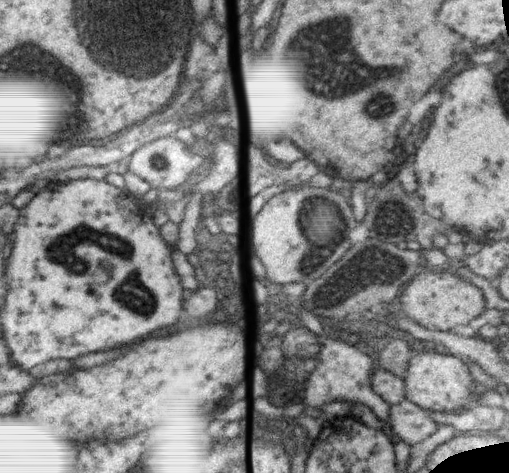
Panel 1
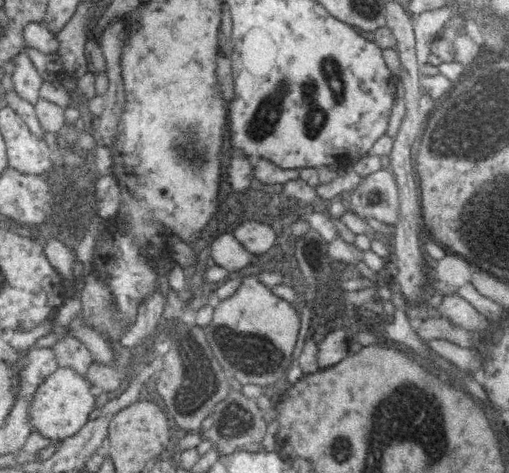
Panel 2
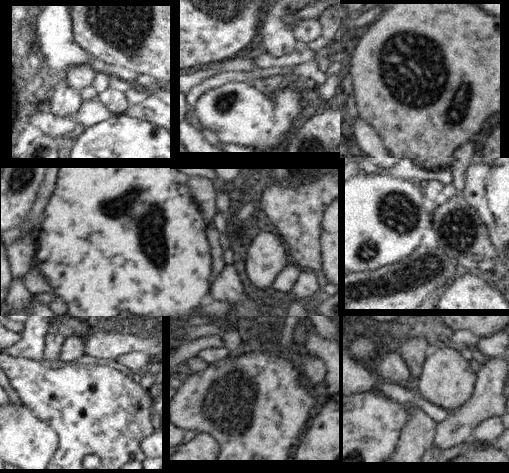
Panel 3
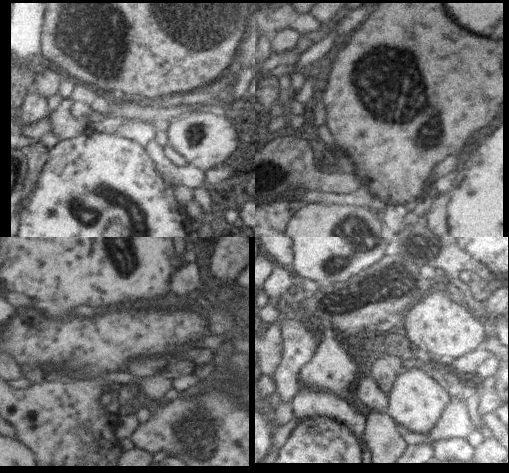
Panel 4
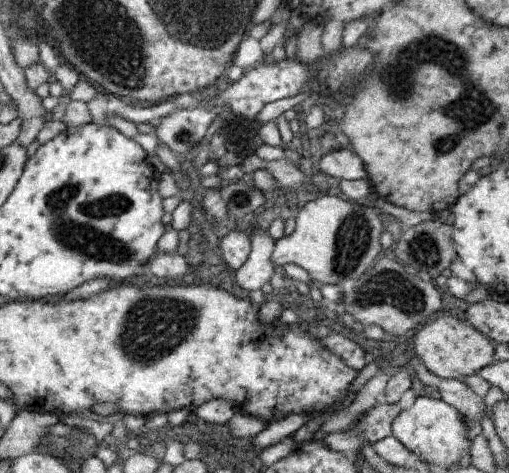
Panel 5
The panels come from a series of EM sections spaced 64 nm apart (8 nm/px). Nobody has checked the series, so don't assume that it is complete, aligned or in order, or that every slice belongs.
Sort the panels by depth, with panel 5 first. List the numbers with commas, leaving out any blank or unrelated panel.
5, 2, 1, 4, 3

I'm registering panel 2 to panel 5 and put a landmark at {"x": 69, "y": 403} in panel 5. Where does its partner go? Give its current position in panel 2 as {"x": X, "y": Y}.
{"x": 122, "y": 51}

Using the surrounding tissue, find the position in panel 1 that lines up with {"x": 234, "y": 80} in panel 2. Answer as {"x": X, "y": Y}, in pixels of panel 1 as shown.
{"x": 101, "y": 336}

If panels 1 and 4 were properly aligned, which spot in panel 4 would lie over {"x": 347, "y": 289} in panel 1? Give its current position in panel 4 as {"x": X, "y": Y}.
{"x": 364, "y": 298}

